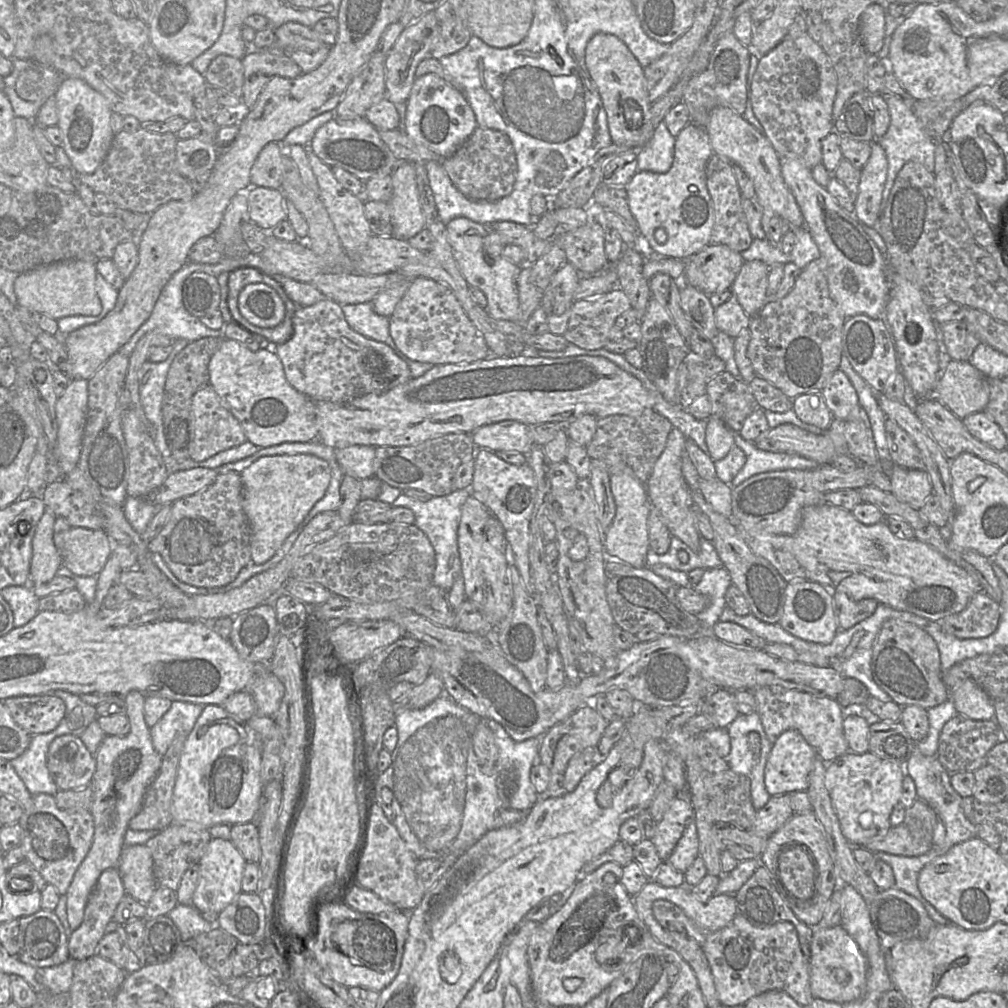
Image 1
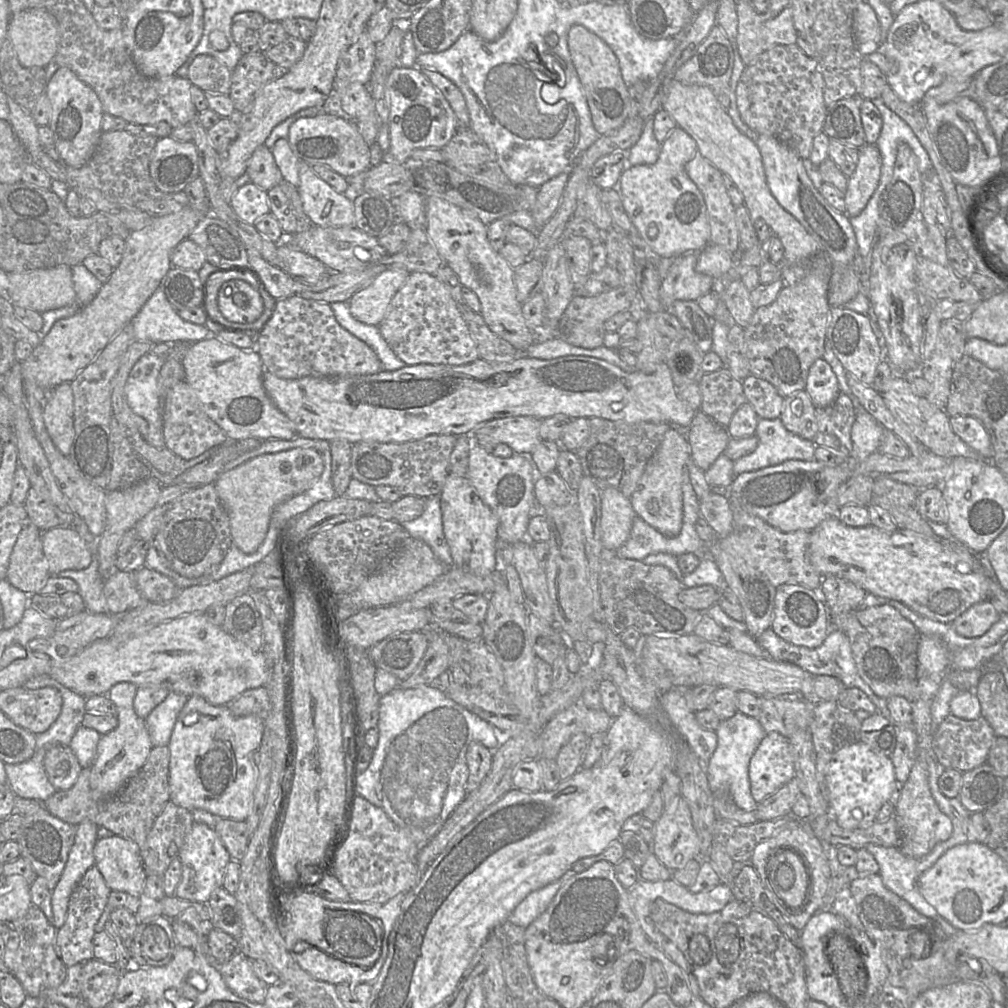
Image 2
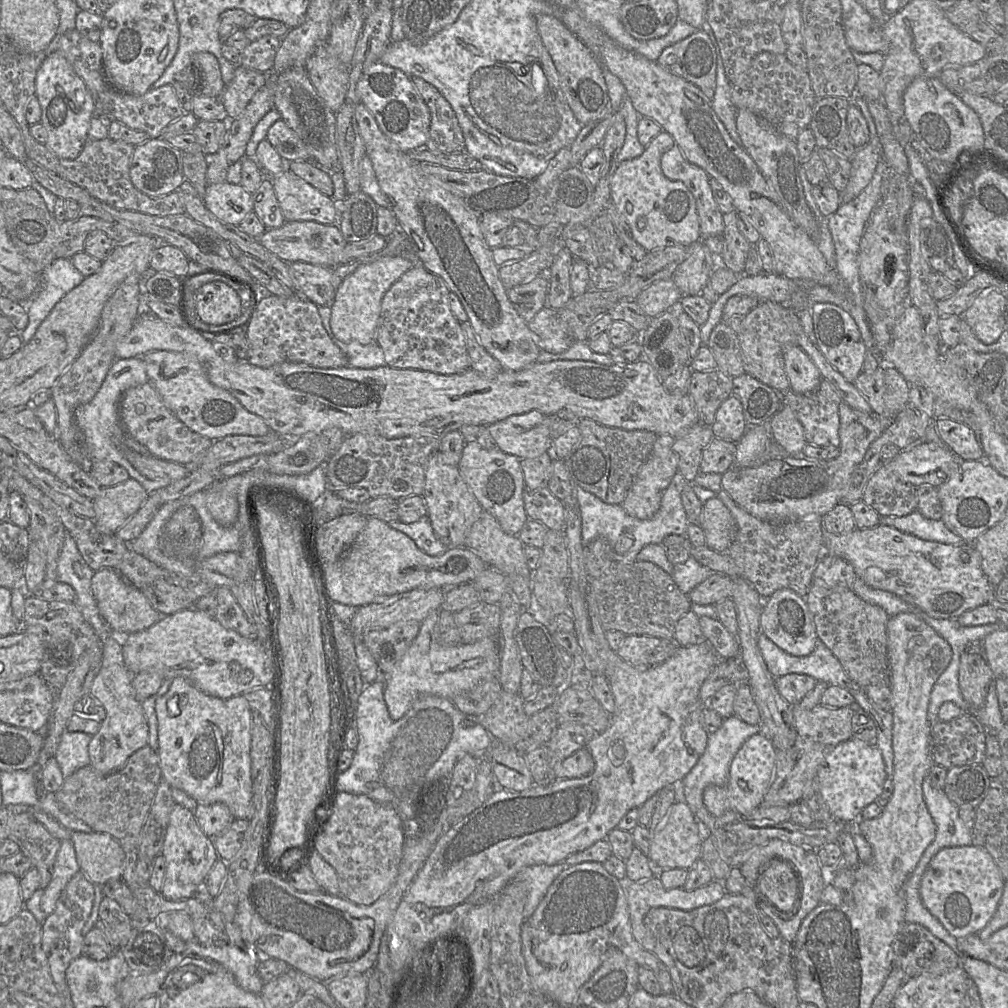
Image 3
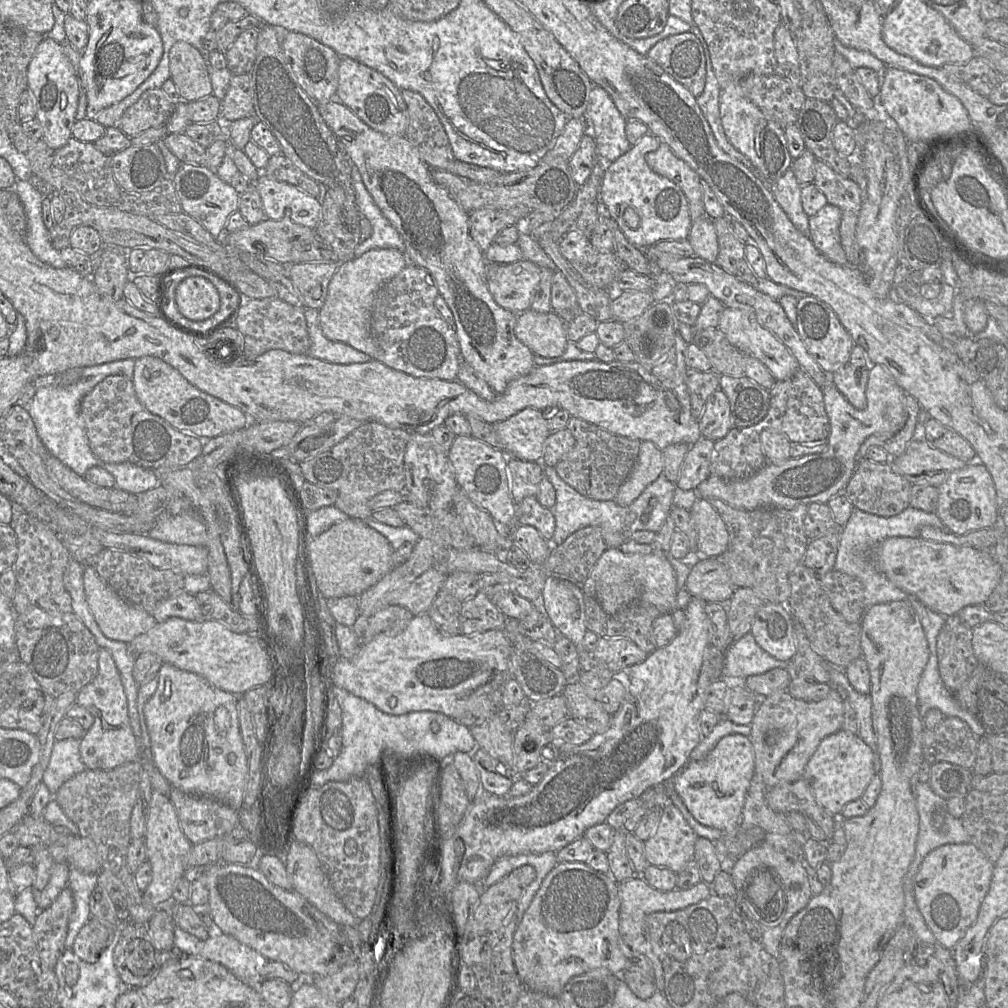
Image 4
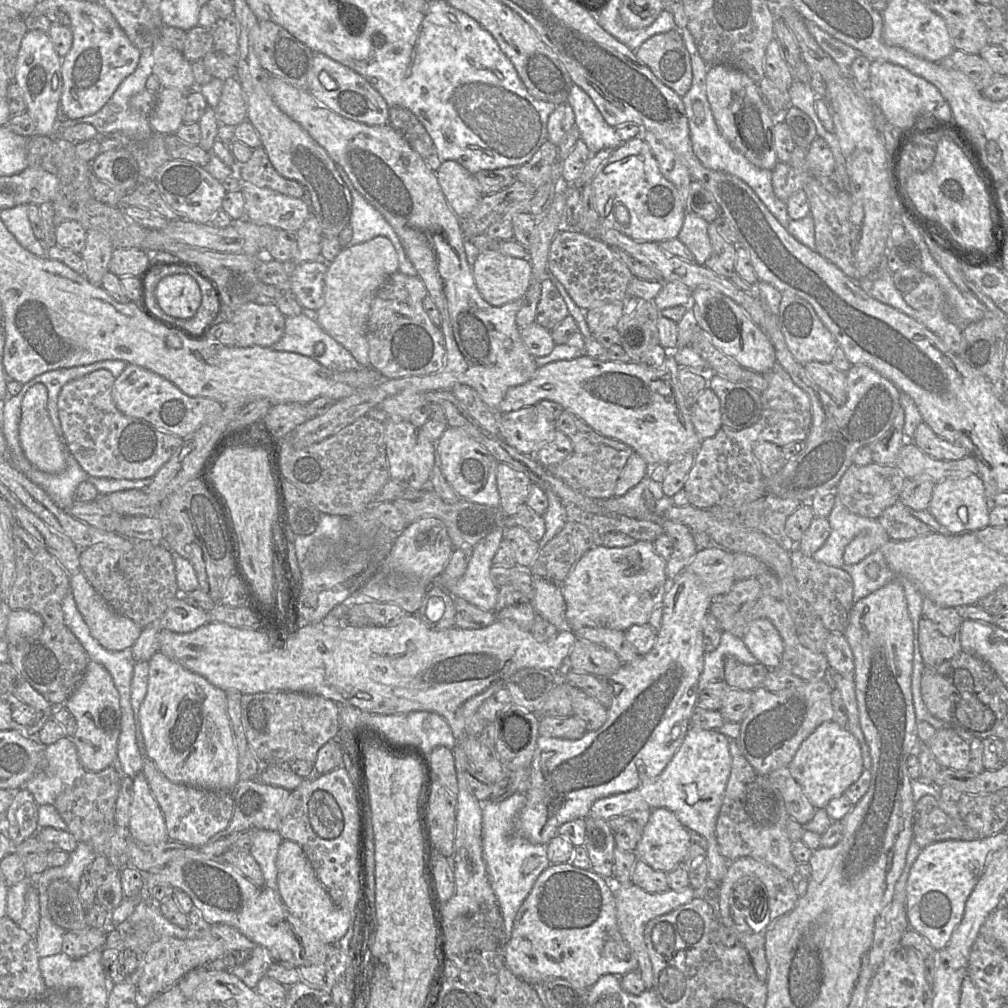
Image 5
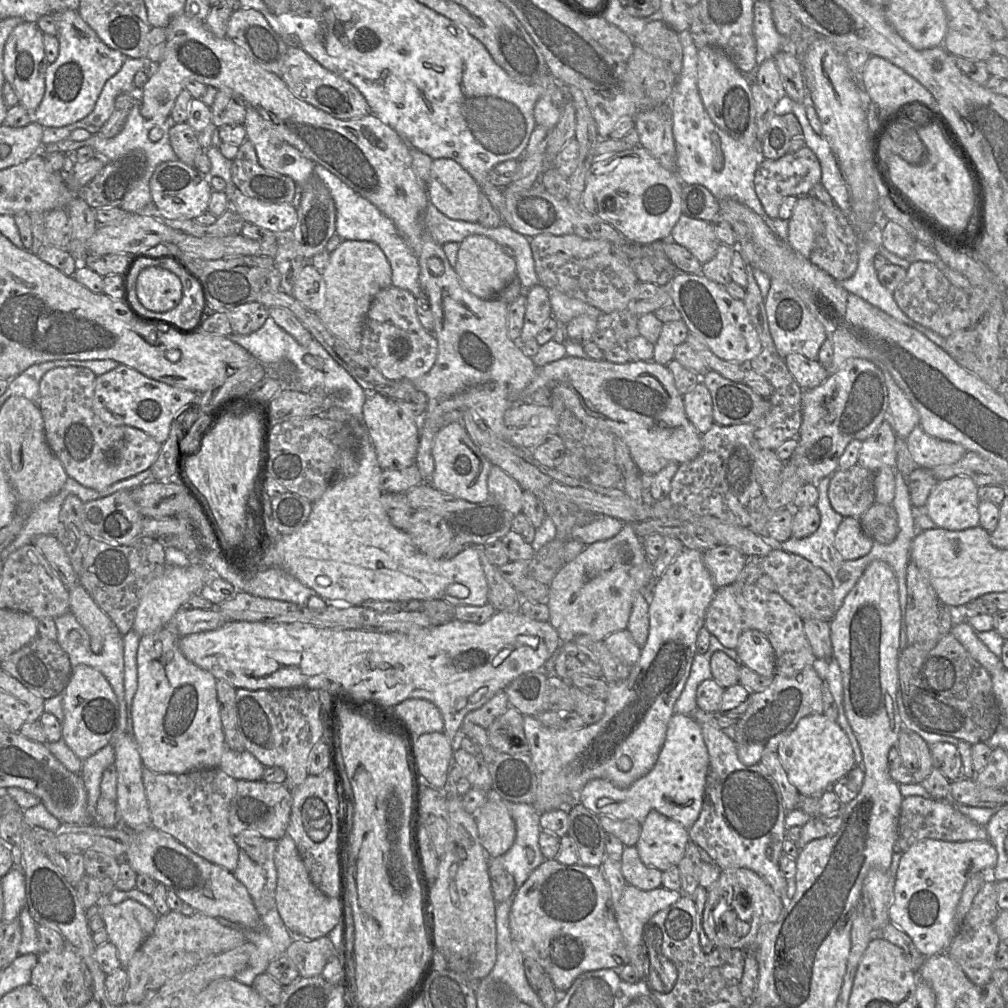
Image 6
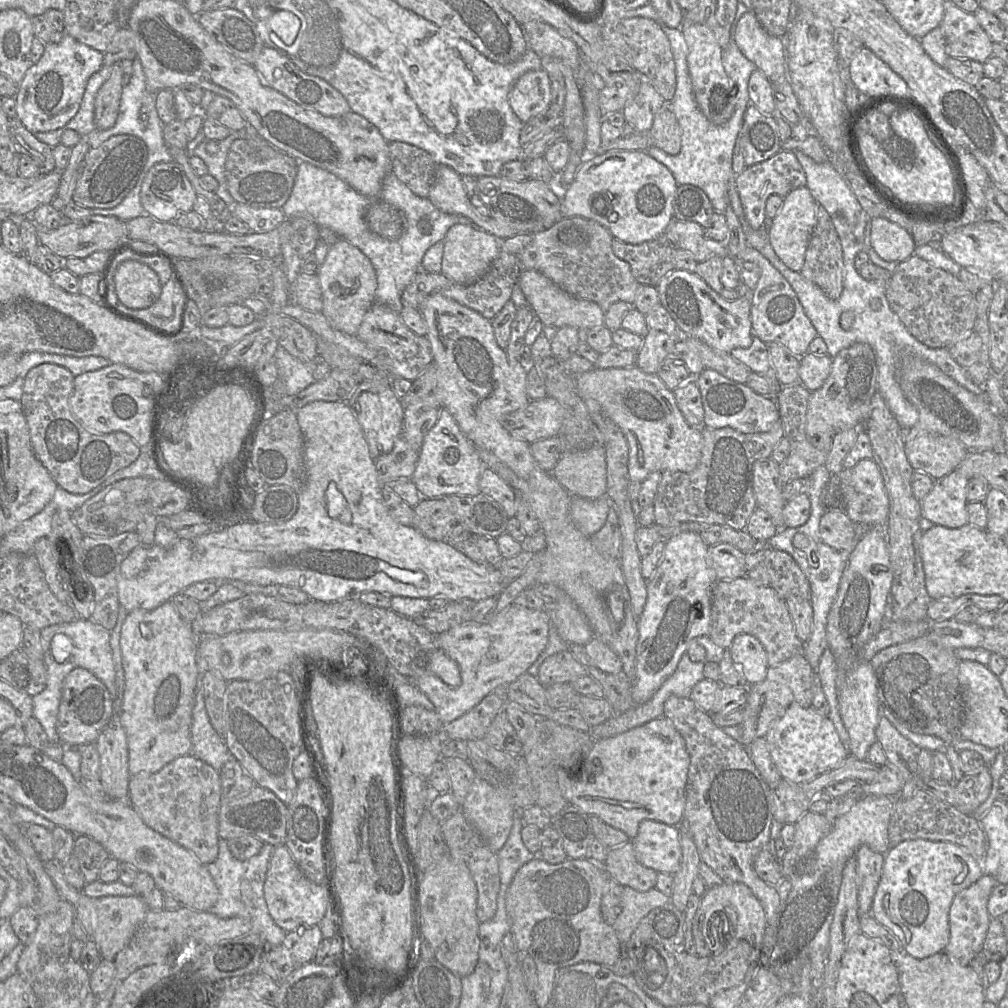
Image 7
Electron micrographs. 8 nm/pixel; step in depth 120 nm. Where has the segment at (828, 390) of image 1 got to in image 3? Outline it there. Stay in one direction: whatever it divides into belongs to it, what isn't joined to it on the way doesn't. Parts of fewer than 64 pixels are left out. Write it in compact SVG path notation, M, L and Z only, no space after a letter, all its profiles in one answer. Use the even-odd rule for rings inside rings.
M790 345L784 351L785 371L790 390L798 394L814 391L822 376L809 356L797 345Z

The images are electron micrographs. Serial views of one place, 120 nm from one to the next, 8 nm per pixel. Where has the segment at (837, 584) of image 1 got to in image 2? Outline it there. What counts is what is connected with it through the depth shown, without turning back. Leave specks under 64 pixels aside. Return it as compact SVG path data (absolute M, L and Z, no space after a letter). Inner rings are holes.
M836 516L829 517L811 531L809 542L809 558L814 569L822 576L833 575L853 582L867 593L893 599L903 603L914 612L941 623L951 623L972 605L987 600L989 576L982 564L968 550L953 551L942 543L923 537L913 531L900 530L894 532L883 531L876 526L851 527L841 522Z

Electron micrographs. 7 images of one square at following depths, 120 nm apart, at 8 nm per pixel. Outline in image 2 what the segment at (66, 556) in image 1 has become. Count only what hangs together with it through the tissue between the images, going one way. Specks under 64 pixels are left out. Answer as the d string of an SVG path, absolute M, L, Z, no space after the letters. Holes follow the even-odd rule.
M72 527L42 531L42 543L51 576L64 570L83 570L92 561L90 546Z

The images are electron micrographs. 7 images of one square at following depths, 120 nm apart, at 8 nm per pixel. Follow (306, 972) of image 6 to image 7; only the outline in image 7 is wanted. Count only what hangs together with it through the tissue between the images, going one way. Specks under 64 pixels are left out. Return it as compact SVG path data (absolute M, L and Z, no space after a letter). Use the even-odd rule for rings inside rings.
M318 926L300 927L286 934L283 945L301 965L314 961L319 944L324 939Z

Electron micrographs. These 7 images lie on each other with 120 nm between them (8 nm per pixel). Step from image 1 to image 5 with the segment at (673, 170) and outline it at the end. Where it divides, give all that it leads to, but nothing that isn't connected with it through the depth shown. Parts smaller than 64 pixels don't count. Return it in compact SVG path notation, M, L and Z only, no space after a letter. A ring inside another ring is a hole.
M637 136L614 149L612 154L599 165L591 185L595 203L605 227L613 228L638 242L659 243L678 237L686 214L683 200L676 187L661 174L650 146L642 137ZM623 204L628 208L630 215L630 223L625 226L617 220L614 213L618 206Z

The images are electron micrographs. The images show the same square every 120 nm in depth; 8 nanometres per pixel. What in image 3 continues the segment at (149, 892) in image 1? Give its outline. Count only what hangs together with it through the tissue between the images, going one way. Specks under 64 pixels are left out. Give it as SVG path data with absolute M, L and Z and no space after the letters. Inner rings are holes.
M71 831L80 872L95 886L121 880L125 854L119 842L107 833Z

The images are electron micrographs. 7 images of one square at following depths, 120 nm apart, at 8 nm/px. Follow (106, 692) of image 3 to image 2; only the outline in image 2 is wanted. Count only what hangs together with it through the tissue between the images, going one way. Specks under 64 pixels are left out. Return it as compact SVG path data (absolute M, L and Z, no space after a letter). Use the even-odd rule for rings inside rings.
M130 682L113 685L106 696L116 706L117 727L102 735L98 741L96 754L90 766L90 788L95 799L107 799L117 793L124 784L144 765L153 747L145 720L134 710L137 686Z

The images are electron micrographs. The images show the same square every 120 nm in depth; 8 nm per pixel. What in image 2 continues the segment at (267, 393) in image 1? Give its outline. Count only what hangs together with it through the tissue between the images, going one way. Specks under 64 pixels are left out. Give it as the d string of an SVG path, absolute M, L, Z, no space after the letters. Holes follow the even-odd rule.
M217 338L193 342L184 357L185 382L194 390L202 410L224 430L228 439L256 438L266 440L292 440L298 437L295 424L281 412L263 386L266 372L261 357L255 350L243 350Z

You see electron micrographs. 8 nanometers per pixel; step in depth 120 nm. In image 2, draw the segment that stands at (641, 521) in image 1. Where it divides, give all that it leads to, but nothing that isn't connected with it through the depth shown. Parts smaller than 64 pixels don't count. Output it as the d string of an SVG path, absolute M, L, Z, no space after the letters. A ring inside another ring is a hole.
M617 488L601 490L601 537L603 546L616 551L631 535L633 520L637 516L630 498Z

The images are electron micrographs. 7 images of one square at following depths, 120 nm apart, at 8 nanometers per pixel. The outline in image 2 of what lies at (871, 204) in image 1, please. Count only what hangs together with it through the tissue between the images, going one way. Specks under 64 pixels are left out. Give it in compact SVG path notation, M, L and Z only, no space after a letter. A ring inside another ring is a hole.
M865 144L859 149L854 173L848 178L844 193L846 214L851 218L859 215L875 192L882 168L882 157L875 144Z

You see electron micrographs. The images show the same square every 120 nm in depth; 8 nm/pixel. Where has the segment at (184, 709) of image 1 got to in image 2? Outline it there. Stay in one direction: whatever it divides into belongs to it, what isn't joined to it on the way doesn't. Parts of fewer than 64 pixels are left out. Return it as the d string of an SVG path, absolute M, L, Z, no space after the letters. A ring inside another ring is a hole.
M169 692L149 713L145 723L153 747L168 745L177 717L187 699L188 696L183 694Z

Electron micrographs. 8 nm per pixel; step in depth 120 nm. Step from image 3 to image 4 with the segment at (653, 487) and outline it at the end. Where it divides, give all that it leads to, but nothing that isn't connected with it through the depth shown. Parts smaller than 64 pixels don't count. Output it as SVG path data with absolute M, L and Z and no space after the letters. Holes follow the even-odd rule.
M643 441L637 460L621 485L614 499L615 502L622 507L629 506L648 485L662 474L663 468L663 450L651 441Z

